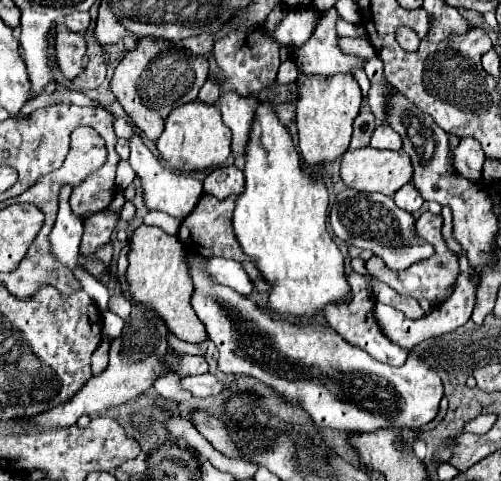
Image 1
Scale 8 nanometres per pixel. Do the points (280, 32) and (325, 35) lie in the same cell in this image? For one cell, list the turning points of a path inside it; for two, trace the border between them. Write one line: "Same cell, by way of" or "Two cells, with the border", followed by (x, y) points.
Two cells, with the border (290, 49), (302, 47), (302, 44), (309, 42), (309, 39), (313, 36), (313, 33), (316, 31), (318, 22), (320, 21), (322, 14)

